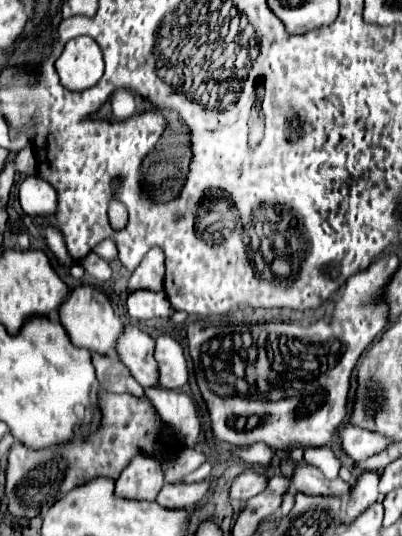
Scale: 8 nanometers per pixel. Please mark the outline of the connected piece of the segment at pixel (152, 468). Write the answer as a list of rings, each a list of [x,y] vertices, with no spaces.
[[[136,455],[128,463],[128,467],[114,481],[114,493],[122,499],[136,501],[154,501],[156,493],[164,485],[164,473],[160,463],[148,455]]]

